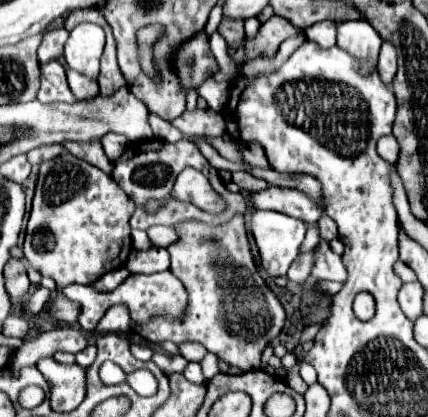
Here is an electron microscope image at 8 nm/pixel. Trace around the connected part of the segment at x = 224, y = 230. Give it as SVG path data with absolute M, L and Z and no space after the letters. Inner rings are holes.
M235 215L235 219L225 227L181 223L177 233L177 243L169 245L167 251L171 255L171 273L179 277L187 289L187 311L183 319L175 321L155 317L149 323L135 325L135 331L151 343L173 341L179 345L185 341L197 341L209 353L233 363L241 371L259 369L261 351L283 329L285 309L257 271L243 217ZM255 337L261 337L261 341L265 337L265 343L257 343Z

